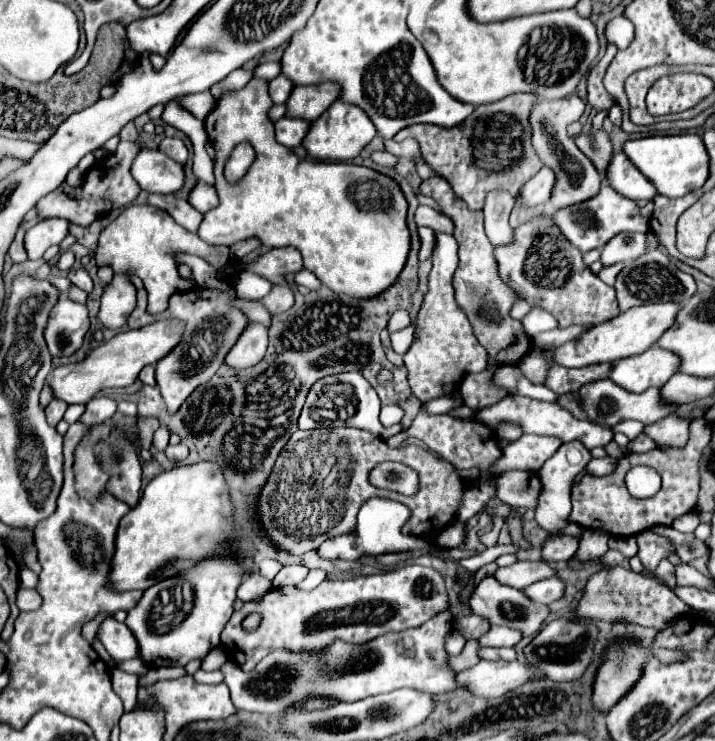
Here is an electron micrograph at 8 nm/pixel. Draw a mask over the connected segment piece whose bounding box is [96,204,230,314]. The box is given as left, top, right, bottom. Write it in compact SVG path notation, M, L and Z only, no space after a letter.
M132 204L124 208L122 214L114 222L110 222L100 234L100 242L96 248L96 262L98 266L110 264L114 272L132 272L140 276L148 292L148 314L160 314L168 308L168 298L174 292L184 292L190 288L190 284L178 276L176 262L172 258L174 252L196 254L218 270L226 266L226 262L230 260L228 246L206 244L204 240L198 238L198 234L190 234L188 230L180 228L166 210L148 204Z

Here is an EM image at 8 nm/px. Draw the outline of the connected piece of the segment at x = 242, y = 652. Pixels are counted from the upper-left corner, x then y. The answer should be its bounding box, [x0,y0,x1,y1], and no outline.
[222,564,448,672]

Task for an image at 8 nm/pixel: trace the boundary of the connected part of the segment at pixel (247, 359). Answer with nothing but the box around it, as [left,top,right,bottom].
[224,322,268,370]

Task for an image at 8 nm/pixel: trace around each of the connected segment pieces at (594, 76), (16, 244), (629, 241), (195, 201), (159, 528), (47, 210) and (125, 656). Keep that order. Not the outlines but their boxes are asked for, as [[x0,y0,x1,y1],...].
[[587,46,616,110],[8,230,26,262],[600,232,648,266],[188,180,218,214],[106,462,256,592],[40,142,140,226],[98,618,140,662]]

